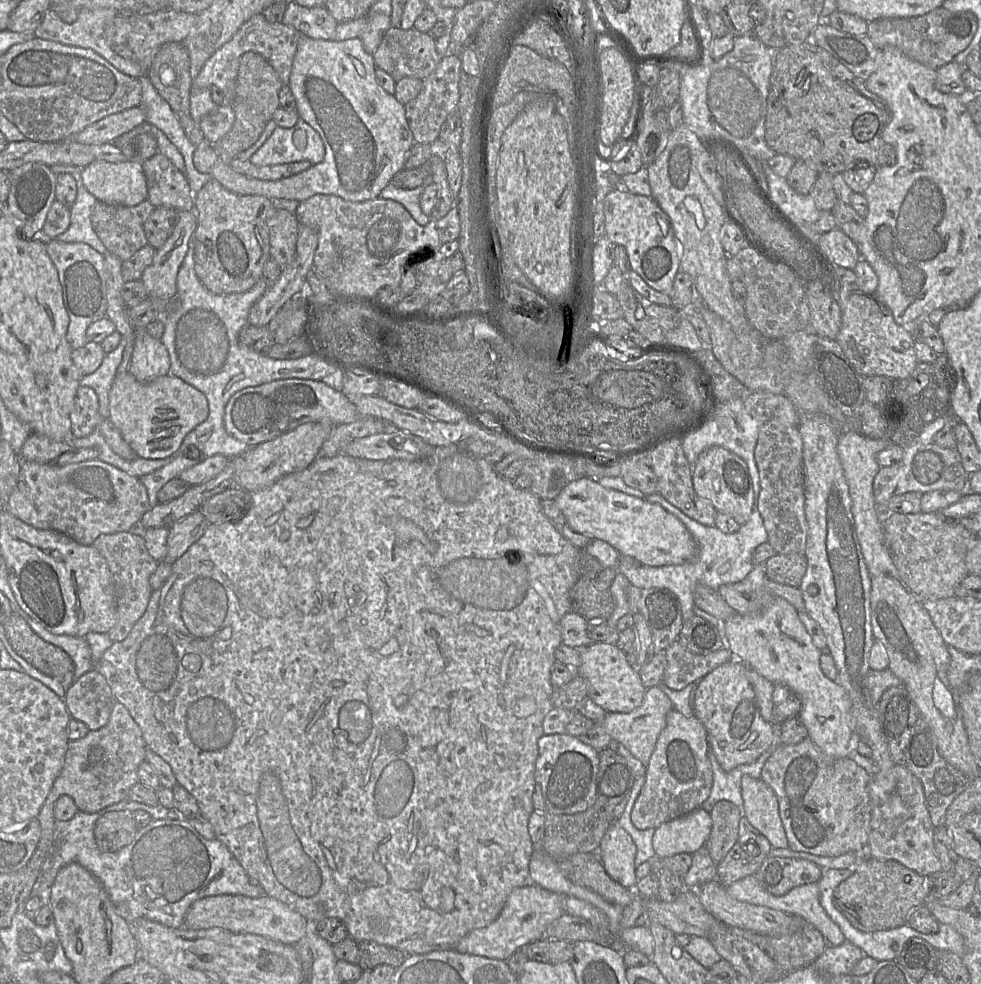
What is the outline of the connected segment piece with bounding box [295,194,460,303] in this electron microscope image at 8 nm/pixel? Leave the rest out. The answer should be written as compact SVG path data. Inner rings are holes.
M317 194L305 201L301 201L296 209L296 217L300 224L313 228L318 234L318 245L314 255L314 271L317 276L329 287L331 290L335 290L337 294L340 294L344 301L350 303L369 303L376 297L376 294L380 289L385 286L398 286L401 283L402 277L407 268L411 265L416 265L421 261L421 256L428 248L438 250L444 243L458 239L460 233L460 218L457 207L454 205L446 216L439 220L430 220L425 226L419 225L410 213L398 202L388 199L382 199L380 197L366 200L366 201L349 201L336 195Z

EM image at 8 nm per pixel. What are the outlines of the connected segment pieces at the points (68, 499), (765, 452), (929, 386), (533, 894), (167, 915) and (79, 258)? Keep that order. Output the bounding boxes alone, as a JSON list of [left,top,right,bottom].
[[5,459,151,546],[744,392,808,554],[878,354,957,449],[454,884,565,960],[30,798,263,928],[47,240,107,349]]

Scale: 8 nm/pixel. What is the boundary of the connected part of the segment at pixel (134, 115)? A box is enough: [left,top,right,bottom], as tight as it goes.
[65,105,146,145]

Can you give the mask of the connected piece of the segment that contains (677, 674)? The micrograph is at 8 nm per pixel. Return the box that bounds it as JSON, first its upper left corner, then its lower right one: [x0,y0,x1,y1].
[662,640,733,690]

